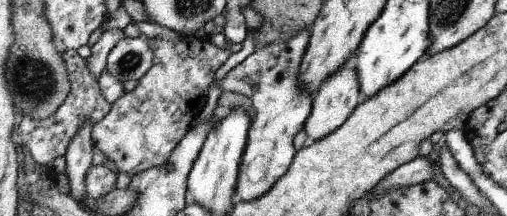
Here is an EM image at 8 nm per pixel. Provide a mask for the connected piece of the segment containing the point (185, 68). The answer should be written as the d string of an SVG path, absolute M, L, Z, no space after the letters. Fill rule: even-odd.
M183 37L178 42L166 42L160 38L147 38L147 41L154 52L152 66L140 80L132 83L126 92L111 104L110 112L93 124L90 134L94 146L107 156L118 174L123 172L136 176L149 168L162 166L170 158L171 152L200 116L206 104L207 91L214 81L215 70L232 54L227 48L217 47L208 37Z

